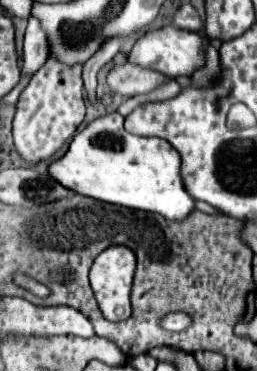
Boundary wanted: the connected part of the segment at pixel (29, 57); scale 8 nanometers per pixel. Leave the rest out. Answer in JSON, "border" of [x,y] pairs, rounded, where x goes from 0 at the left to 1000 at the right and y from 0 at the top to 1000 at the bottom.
{"border":[[[125,46],[101,73],[93,100],[93,143],[86,143],[93,175],[78,186],[78,208],[132,202],[187,159],[187,116],[171,116],[171,89],[156,84],[156,62]]]}

